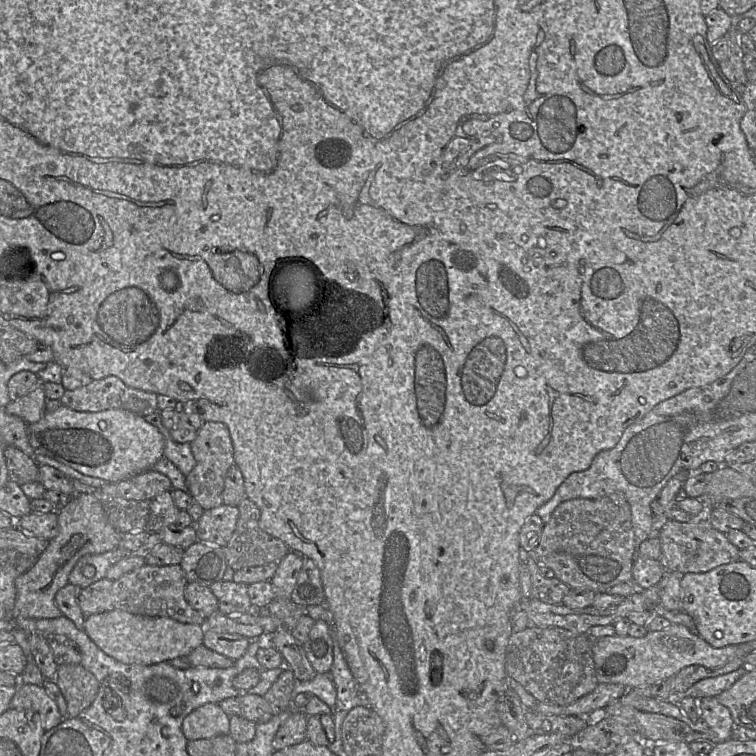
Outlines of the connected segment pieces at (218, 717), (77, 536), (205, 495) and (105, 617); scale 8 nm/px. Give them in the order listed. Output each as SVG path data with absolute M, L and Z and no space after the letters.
M207 703L185 717L182 732L188 741L225 736L230 732L230 717L218 704Z
M92 493L72 496L58 511L59 531L49 540L46 550L36 558L33 566L15 580L15 611L31 619L54 619L62 616L55 603L56 593L69 583L69 575L80 558L88 554L102 554L121 545L123 535L110 523L102 502Z
M205 422L191 443L191 450L196 465L186 476L188 492L204 511L219 507L223 504L222 492L227 472L235 464L234 449L228 428L221 422Z
M123 610L89 615L84 631L109 656L125 664L153 665L187 657L203 644L204 625L181 623L166 617L149 617Z

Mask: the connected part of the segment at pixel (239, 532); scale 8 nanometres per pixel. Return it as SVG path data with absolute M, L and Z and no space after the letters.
M244 498L237 506L239 509L239 519L236 529L223 551L227 565L234 571L262 566L270 562L278 562L290 551L289 547L280 539L264 532L259 526L260 510L248 498Z

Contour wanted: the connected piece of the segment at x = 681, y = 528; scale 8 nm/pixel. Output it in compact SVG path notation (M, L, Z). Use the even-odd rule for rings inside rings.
M705 514L691 522L667 520L660 531L659 539L662 548L660 561L666 571L672 573L708 572L740 559L740 549L729 541L726 534L715 529L705 518Z

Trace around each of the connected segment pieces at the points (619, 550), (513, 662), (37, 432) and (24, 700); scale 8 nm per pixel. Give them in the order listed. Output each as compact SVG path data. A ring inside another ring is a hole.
M614 493L598 499L572 499L558 505L557 508L553 511L549 522L544 524L539 544L532 552L532 555L535 557L540 566L544 566L553 570L555 577L563 583L567 584L571 589L589 589L594 591L596 594L599 594L607 593L611 587L619 583L629 582L632 580L632 566L637 556L638 547L639 546L637 546L635 542L630 505L623 493Z
M531 626L509 637L506 648L505 670L507 676L520 683L538 702L565 706L591 693L598 685L592 658L594 639L588 633L581 634L558 627Z
M60 406L53 412L45 411L38 422L27 424L27 433L35 454L49 456L81 474L112 483L152 469L163 457L165 446L165 439L155 426L122 409L90 412Z
M18 682L18 690L12 698L11 707L39 714L46 731L56 727L64 719L59 712L57 703L44 686Z

